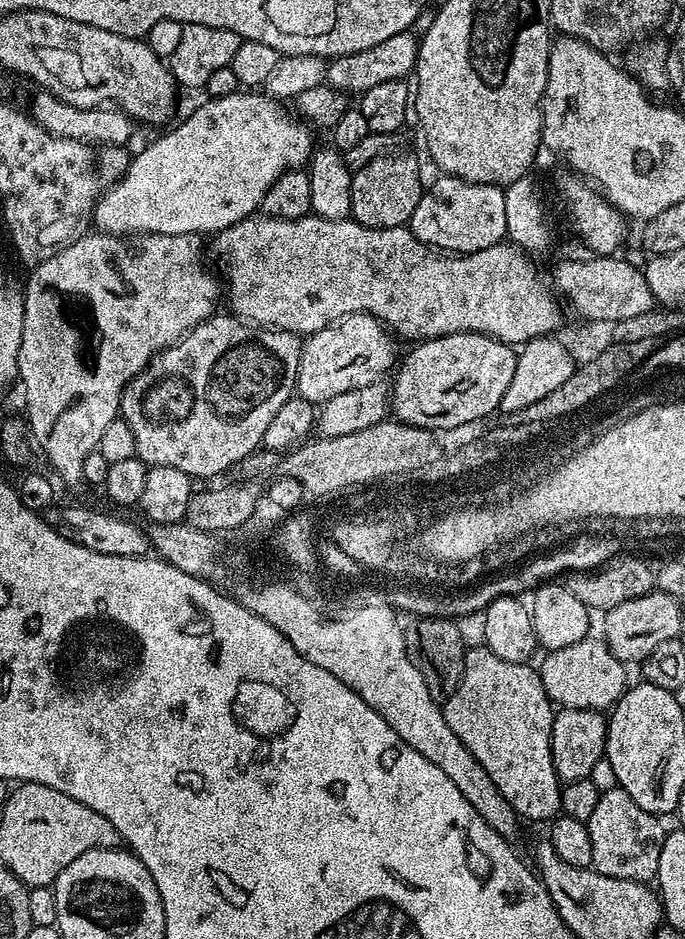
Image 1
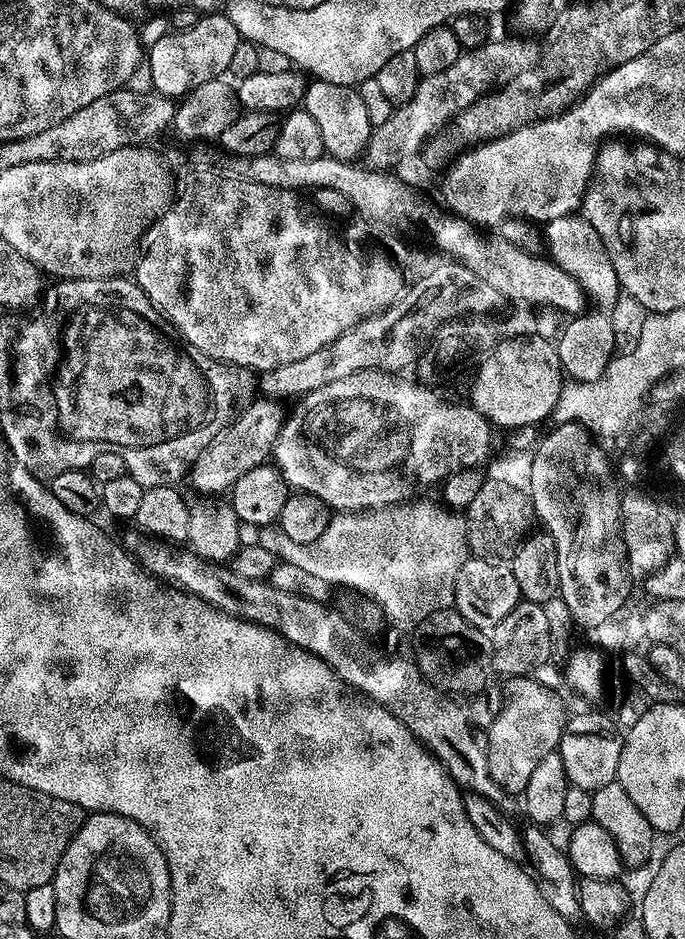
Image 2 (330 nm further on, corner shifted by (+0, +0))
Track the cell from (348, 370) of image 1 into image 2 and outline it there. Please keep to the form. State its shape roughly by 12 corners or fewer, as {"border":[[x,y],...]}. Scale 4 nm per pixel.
{"border":[[256,398],[190,469],[201,497],[269,459],[286,415]]}

